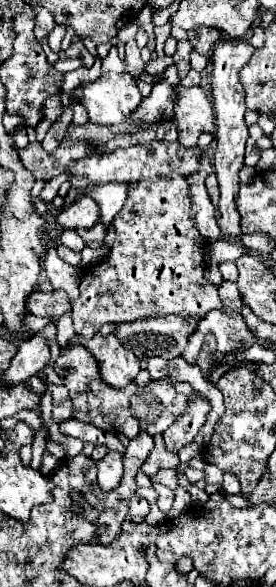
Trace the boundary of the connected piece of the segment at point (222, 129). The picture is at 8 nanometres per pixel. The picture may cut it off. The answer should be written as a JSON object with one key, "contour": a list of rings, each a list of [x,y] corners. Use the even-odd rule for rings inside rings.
{"contour":[[[226,39],[216,45],[214,55],[212,55],[212,95],[214,95],[214,111],[216,111],[216,155],[214,155],[214,173],[218,175],[220,183],[220,213],[222,217],[218,219],[218,227],[222,235],[230,241],[240,241],[242,231],[238,229],[238,211],[236,211],[236,195],[238,195],[238,171],[242,169],[244,161],[244,149],[246,149],[246,139],[248,139],[248,127],[244,123],[244,87],[240,83],[238,71],[250,61],[254,53],[254,47],[250,45],[248,39],[234,41]]]}

